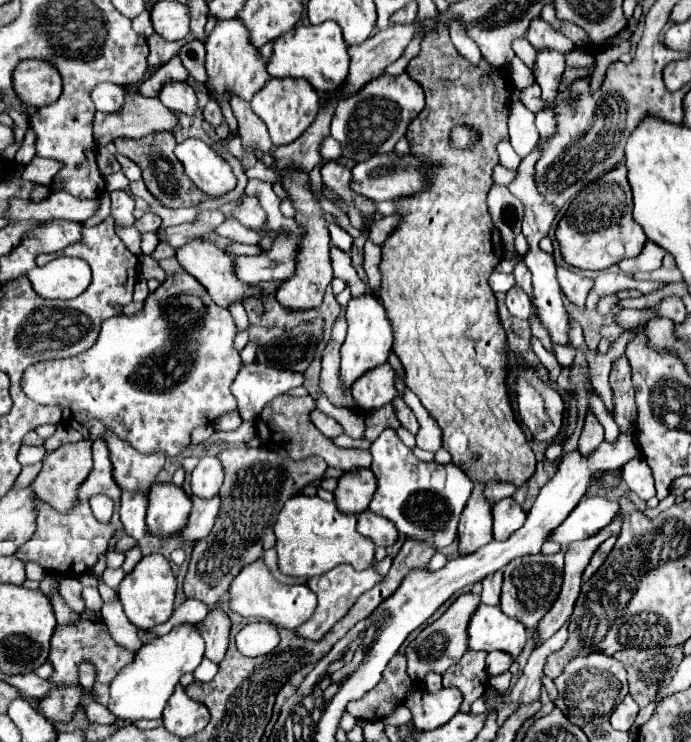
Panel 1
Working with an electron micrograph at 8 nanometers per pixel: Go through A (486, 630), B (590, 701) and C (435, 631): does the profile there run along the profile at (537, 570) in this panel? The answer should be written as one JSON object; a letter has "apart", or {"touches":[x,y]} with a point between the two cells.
{"A":{"touches":[512,617]},"B":"apart","C":"apart"}

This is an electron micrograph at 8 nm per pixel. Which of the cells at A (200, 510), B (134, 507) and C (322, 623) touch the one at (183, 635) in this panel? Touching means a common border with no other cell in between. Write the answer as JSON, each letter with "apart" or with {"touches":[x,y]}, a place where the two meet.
{"A":"apart","B":"apart","C":"apart"}

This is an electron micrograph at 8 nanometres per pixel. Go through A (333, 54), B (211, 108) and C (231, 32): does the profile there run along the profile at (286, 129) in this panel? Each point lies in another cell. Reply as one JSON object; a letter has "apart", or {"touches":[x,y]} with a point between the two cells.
{"A":{"touches":[298,78]},"B":"apart","C":{"touches":[259,89]}}

